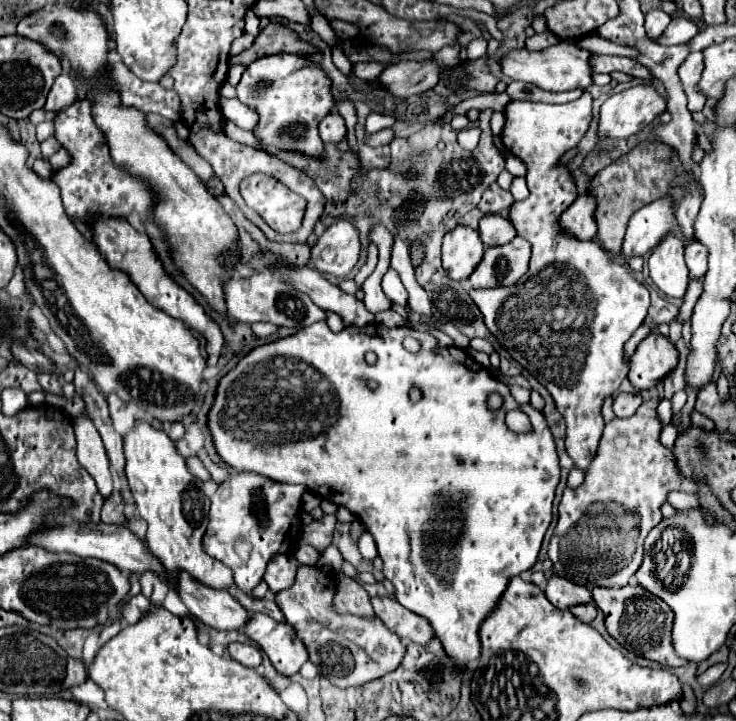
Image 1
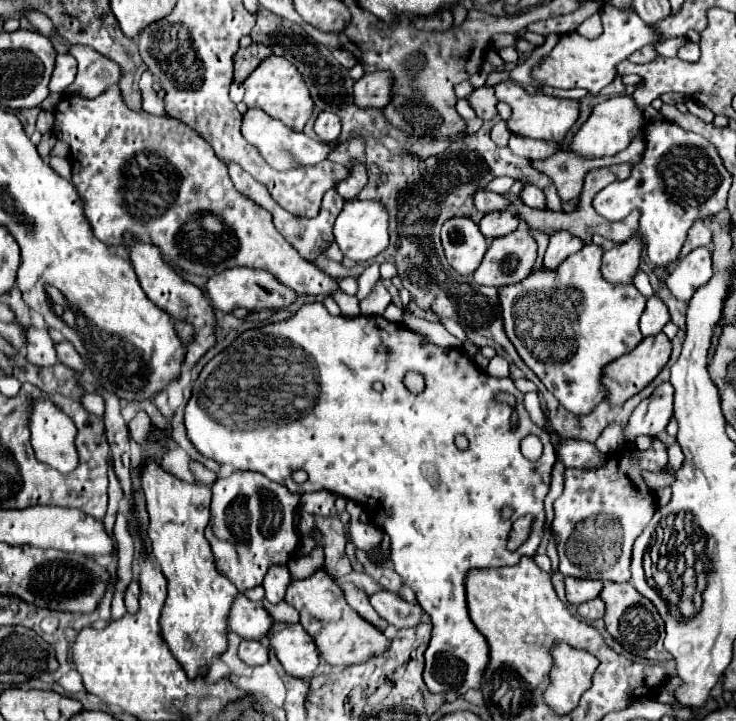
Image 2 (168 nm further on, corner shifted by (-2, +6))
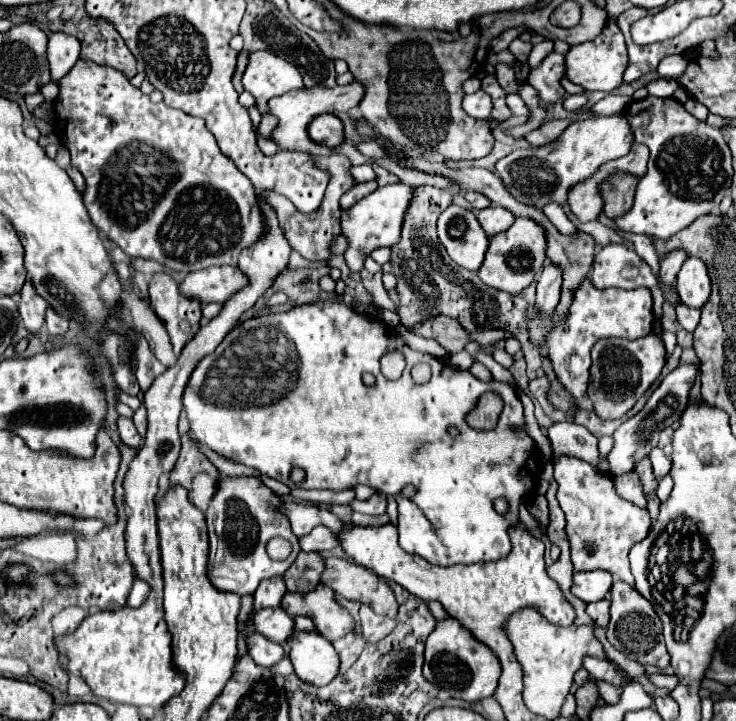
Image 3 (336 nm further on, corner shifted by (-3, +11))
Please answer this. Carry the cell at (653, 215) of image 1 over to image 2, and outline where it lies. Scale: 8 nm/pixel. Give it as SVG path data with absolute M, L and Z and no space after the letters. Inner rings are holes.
M633 233L633 237L629 237L625 243L615 245L613 249L603 253L603 275L607 277L607 281L611 283L631 283L641 255L643 255L645 243L641 241L639 233Z

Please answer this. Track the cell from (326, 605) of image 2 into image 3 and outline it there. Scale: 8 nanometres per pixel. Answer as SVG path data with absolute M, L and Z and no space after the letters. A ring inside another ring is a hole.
M320 586L308 594L298 594L298 592L288 592L280 606L290 614L290 616L308 616L314 620L318 632L326 636L330 642L336 638L352 632L354 620L352 616L336 602L334 592L328 586Z

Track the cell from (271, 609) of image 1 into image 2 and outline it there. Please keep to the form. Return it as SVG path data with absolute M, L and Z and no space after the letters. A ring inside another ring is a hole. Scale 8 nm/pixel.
M263 599L263 607L267 609L267 613L269 613L275 621L287 621L287 623L297 623L297 621L299 621L299 613L297 613L291 605L287 605L285 601L273 605L273 603L269 603L267 599Z

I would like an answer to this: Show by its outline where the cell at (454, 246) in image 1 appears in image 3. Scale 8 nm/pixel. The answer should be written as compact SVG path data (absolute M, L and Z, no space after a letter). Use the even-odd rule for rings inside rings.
M450 204L438 218L438 238L458 266L474 272L482 266L488 236L472 210Z

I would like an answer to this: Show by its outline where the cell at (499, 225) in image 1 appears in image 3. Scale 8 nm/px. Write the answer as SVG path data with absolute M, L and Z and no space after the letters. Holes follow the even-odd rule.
M490 206L490 208L480 210L478 220L480 220L480 224L488 236L500 234L514 224L512 212L508 212L506 208L500 208L500 206Z

